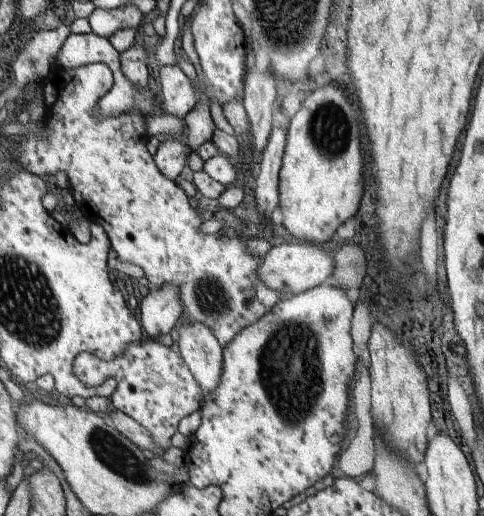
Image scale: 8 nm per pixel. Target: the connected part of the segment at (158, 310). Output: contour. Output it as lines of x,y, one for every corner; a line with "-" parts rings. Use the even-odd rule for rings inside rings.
164,283
143,297
140,310
141,325
146,337
158,340
162,334
172,332
183,315
179,288
174,283

